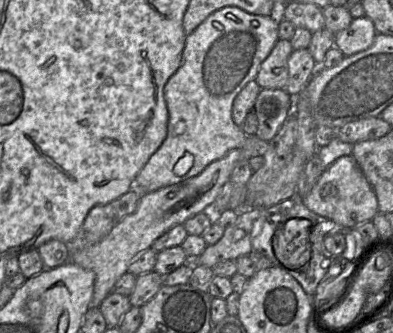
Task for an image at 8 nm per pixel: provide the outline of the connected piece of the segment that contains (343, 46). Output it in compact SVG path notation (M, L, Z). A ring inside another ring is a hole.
M367 16L353 18L350 25L334 35L336 46L345 57L368 49L377 34L374 24Z

